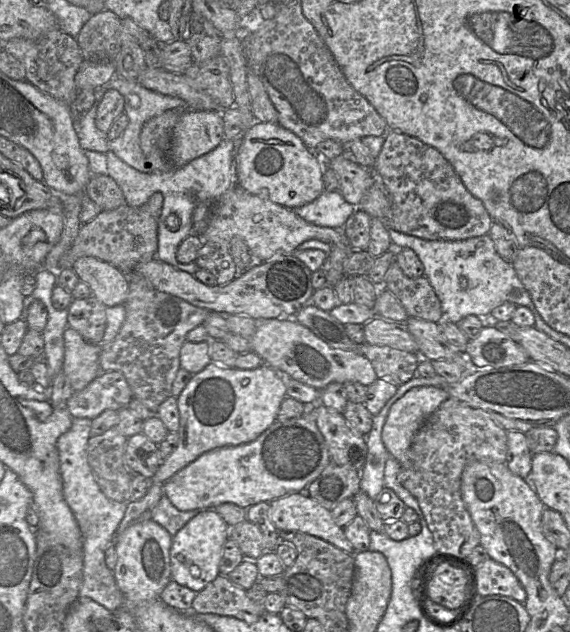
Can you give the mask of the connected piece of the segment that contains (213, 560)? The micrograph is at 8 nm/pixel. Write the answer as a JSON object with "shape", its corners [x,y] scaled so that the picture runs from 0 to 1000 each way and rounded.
{"shape":[[[375,805],[353,807],[302,851],[298,866],[300,915],[309,922],[351,937],[384,907],[384,889],[393,859],[400,853],[400,831]]]}

